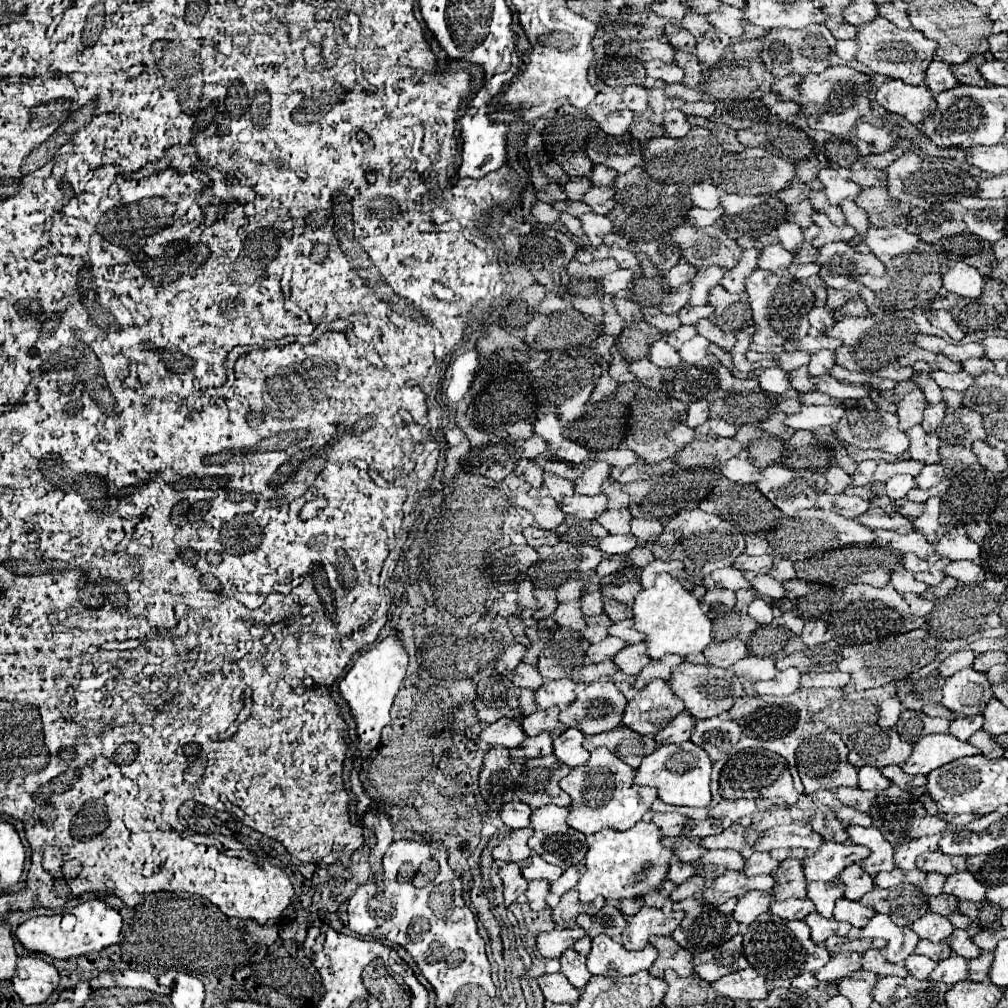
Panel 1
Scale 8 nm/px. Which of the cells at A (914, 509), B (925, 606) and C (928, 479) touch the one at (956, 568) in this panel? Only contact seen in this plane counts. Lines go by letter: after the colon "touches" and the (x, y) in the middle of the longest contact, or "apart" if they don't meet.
A: apart
B: apart
C: apart

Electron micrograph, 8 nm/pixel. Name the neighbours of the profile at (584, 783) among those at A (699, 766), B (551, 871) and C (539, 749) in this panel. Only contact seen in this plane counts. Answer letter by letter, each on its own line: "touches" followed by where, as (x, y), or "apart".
A: touches (644, 785)
B: apart
C: apart

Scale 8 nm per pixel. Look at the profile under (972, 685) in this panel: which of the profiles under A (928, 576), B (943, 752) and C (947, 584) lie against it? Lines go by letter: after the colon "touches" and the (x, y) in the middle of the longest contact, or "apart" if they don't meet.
A: apart
B: apart
C: apart

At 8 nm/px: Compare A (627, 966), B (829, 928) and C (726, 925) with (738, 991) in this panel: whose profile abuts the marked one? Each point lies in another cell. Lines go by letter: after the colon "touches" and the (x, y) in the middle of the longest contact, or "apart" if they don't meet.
A: apart
B: apart
C: apart

